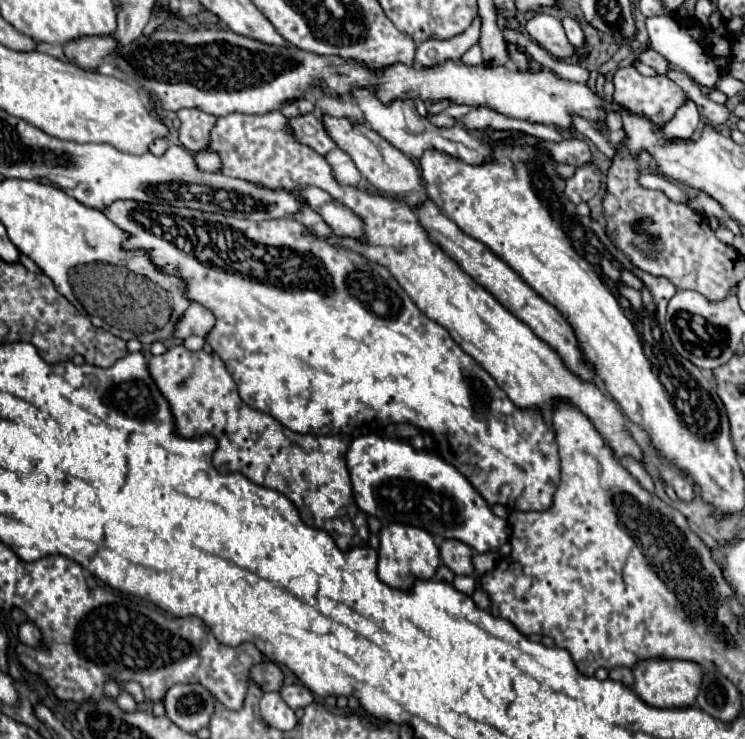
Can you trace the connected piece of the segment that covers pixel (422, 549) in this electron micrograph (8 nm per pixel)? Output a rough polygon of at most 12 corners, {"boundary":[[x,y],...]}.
{"boundary":[[391,523],[379,533],[379,579],[411,589],[441,563],[429,531]]}

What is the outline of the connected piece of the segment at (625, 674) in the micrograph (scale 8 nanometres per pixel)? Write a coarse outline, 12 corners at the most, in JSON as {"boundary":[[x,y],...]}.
{"boundary":[[615,667],[609,679],[633,687],[633,673],[629,667]]}

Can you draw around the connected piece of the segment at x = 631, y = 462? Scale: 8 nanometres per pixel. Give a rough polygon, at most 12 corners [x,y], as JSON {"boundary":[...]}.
{"boundary":[[623,457],[625,467],[649,493],[653,481],[637,459]]}

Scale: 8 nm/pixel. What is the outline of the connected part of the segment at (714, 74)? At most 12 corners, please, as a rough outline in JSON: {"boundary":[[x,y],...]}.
{"boundary":[[671,15],[649,17],[651,47],[697,85],[715,87],[713,57]]}

